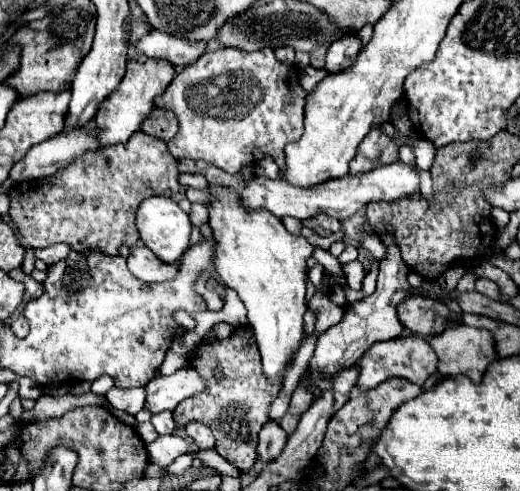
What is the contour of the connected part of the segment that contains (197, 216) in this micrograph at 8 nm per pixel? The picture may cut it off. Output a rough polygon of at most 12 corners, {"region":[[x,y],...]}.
{"region":[[193,205],[189,215],[195,227],[207,223],[207,205]]}

